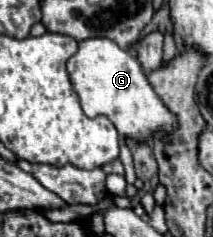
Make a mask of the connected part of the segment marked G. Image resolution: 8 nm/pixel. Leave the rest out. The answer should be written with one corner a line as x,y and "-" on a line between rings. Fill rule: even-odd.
86,38
78,42
76,54
66,62
66,70
88,118
108,116
122,136
130,136
134,140
144,140
154,132
162,132
162,138
170,140
168,134
178,124
174,114
170,114
170,110
154,94
138,60
128,50
122,50
114,40

